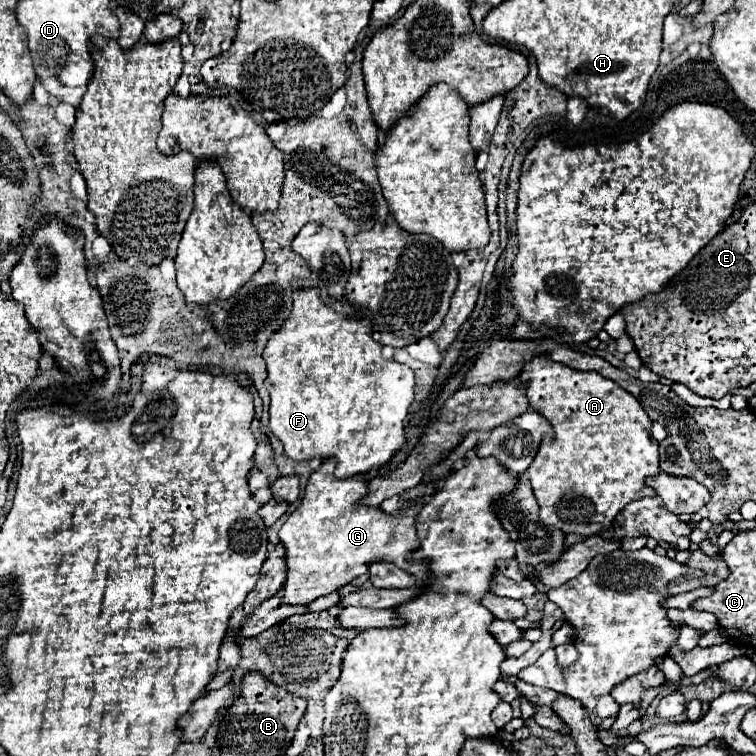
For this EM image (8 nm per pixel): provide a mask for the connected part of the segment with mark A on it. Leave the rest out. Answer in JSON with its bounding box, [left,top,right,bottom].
[519,355,659,537]

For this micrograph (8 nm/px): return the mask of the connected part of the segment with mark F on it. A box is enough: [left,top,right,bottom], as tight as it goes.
[263,287,415,479]

